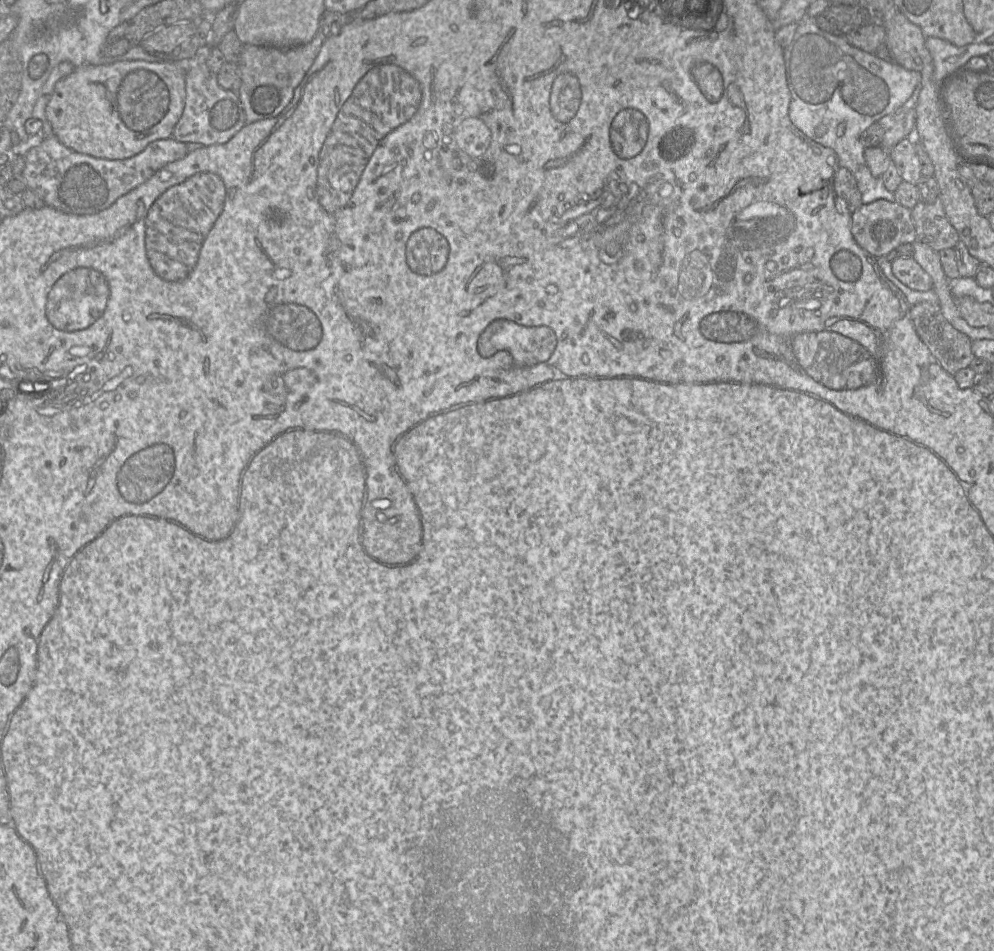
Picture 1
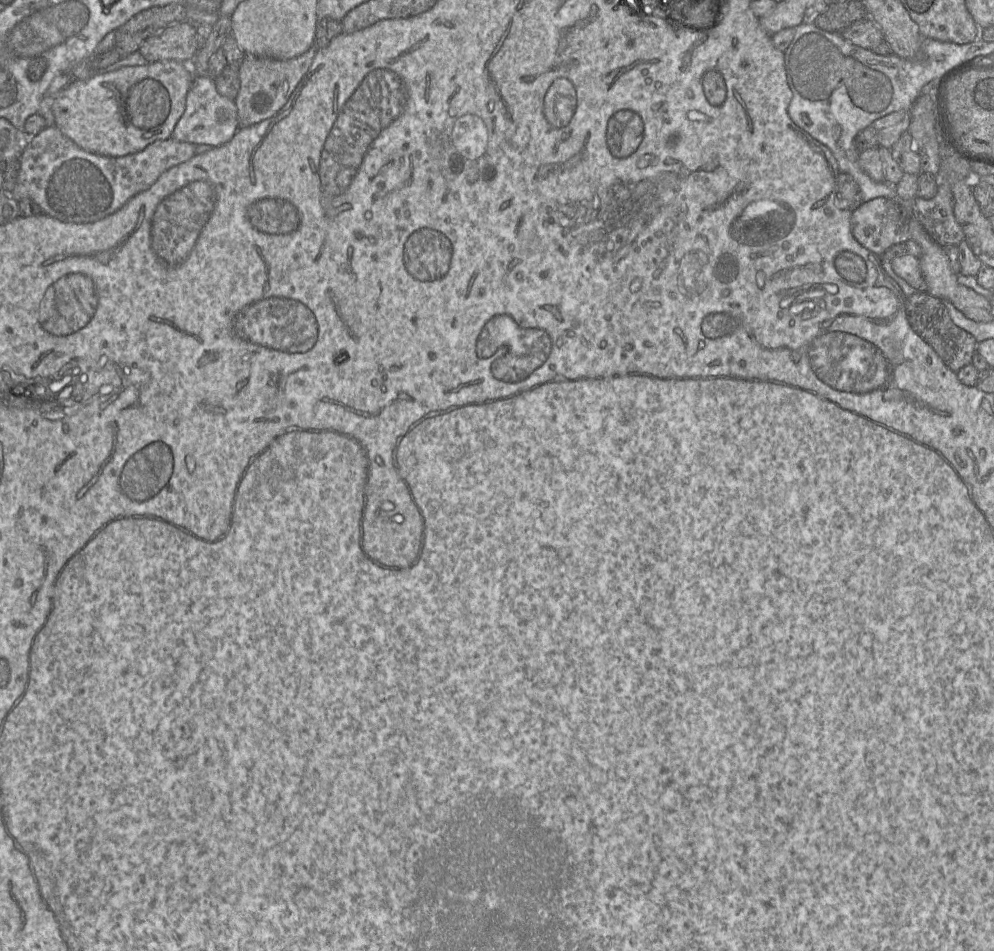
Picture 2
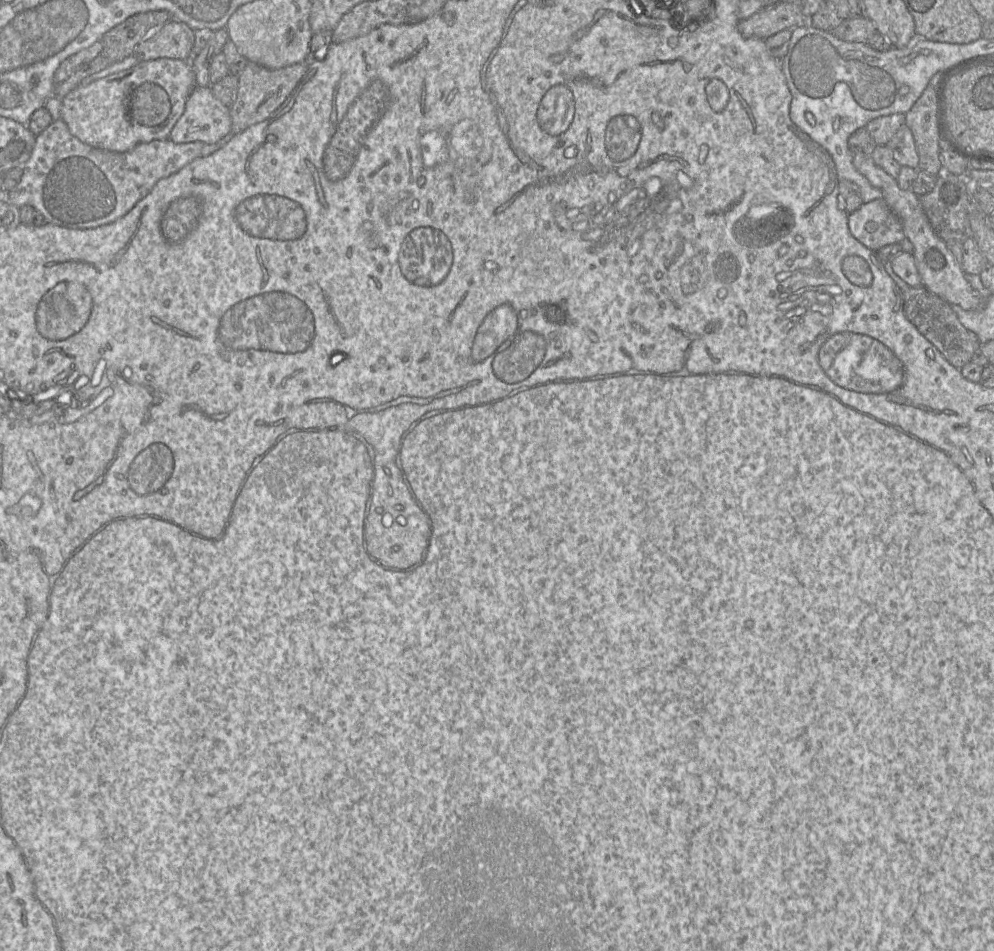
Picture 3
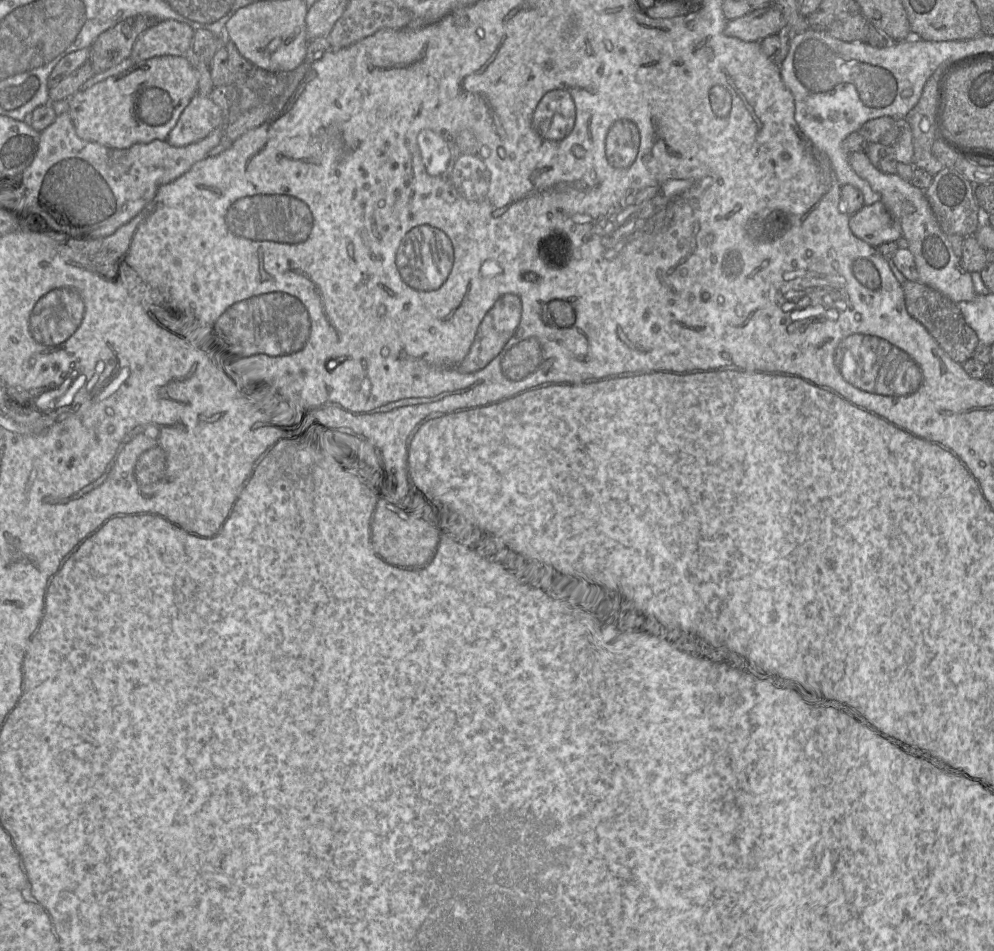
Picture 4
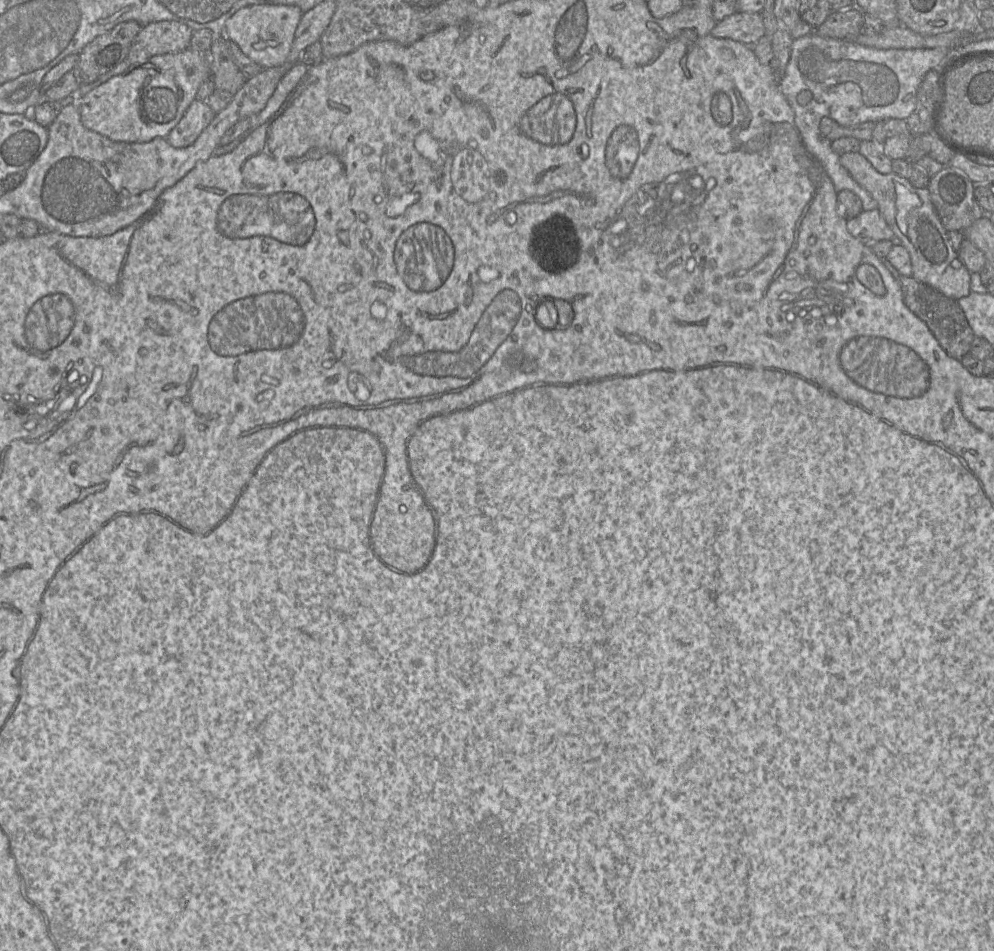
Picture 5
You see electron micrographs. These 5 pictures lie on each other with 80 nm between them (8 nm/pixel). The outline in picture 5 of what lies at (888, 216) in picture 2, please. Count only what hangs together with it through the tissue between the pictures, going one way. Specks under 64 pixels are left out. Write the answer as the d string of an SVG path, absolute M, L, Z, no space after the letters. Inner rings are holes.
M876 209L861 211L857 216L847 220L848 232L867 246L881 240L893 240L895 235L882 214Z

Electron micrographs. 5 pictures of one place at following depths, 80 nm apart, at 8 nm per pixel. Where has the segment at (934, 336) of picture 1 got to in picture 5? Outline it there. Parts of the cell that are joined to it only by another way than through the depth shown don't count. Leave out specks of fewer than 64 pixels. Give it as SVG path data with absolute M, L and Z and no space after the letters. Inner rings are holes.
M901 275L899 282L904 303L913 314L925 322L945 352L957 360L961 360L965 355L969 354L975 334L958 301L916 280L912 276Z

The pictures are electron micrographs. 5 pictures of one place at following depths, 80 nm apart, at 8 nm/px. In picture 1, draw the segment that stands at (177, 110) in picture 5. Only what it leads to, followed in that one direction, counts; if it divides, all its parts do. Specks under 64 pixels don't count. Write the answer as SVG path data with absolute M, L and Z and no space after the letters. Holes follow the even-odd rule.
M116 61L108 65L84 65L59 80L46 106L53 135L67 148L95 158L122 160L142 152L150 143L172 137L186 101L186 71L173 62Z

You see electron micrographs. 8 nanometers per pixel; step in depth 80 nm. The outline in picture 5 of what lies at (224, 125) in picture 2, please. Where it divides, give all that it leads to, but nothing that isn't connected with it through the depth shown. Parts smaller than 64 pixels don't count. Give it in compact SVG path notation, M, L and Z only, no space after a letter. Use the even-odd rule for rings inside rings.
M195 99L166 140L175 148L192 145L211 123L216 113L200 99Z

